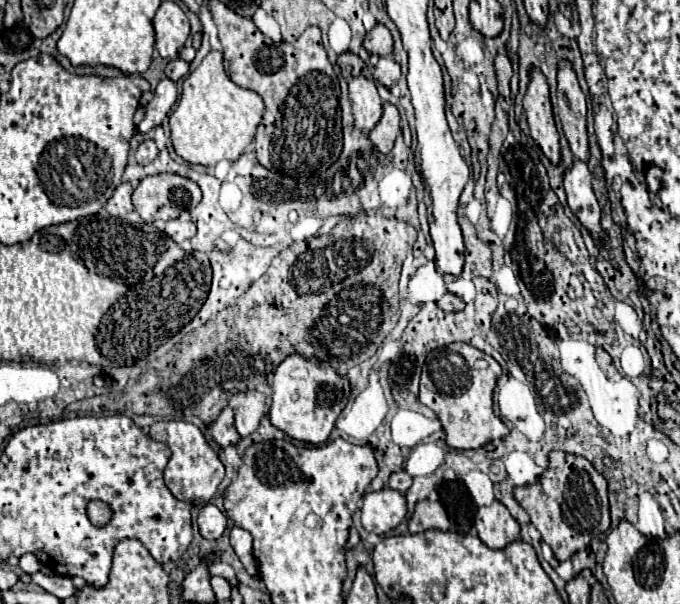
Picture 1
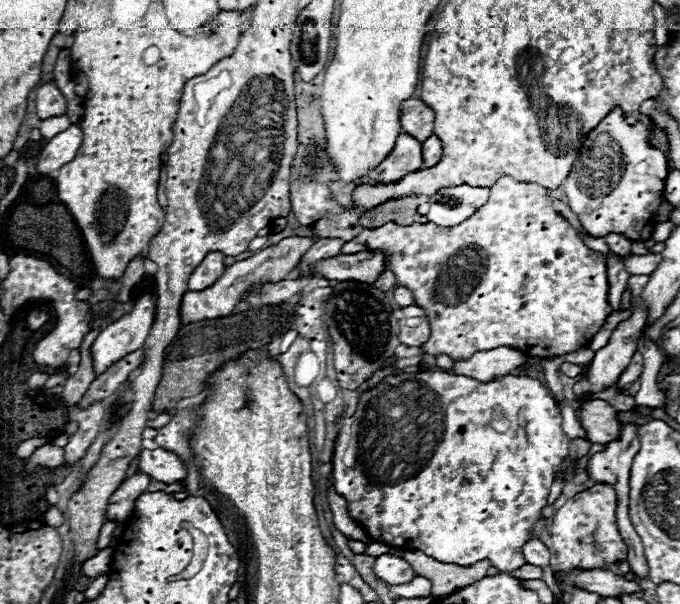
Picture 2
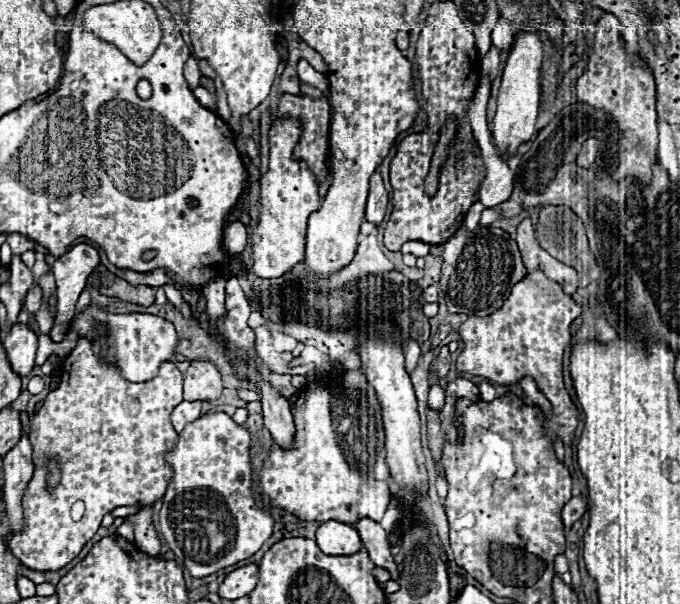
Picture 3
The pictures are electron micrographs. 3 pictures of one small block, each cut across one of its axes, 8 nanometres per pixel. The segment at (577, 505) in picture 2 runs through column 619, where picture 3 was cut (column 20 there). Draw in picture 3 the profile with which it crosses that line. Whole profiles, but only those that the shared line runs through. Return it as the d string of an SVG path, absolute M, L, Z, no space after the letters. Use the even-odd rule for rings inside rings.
M84 338L78 340L76 348L62 362L62 380L56 390L52 390L42 408L32 416L32 430L28 434L32 442L32 462L34 476L28 482L22 496L24 510L24 528L16 532L10 540L10 550L20 562L34 570L60 570L72 562L82 546L96 534L104 514L112 512L118 506L132 506L144 500L144 506L160 500L172 480L172 466L166 462L166 454L174 450L178 434L170 424L170 412L176 404L182 402L182 374L174 362L162 362L160 376L154 376L148 382L132 384L126 382L114 368L104 368L92 352L92 344ZM50 458L58 460L60 482L48 490L46 488L46 464ZM38 524L68 524L68 526L48 526L40 528Z

